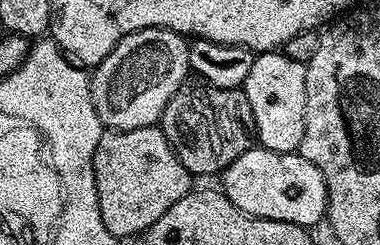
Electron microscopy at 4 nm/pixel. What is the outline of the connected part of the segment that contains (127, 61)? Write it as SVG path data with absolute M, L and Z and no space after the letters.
M146 27L126 35L89 75L93 105L104 128L128 131L156 126L169 97L188 82L188 46L184 36L164 27Z

